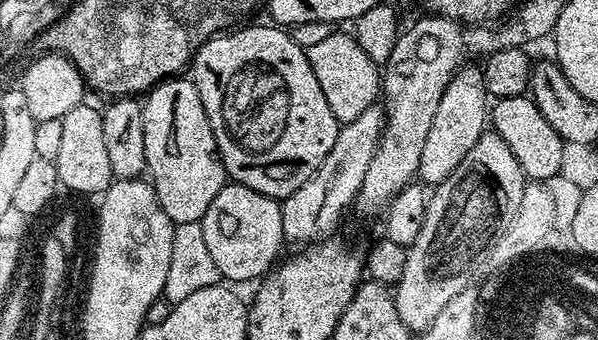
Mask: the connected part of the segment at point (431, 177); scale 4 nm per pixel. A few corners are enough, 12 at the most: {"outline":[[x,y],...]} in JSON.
{"outline":[[479,66],[448,83],[418,177],[437,187],[488,129]]}

